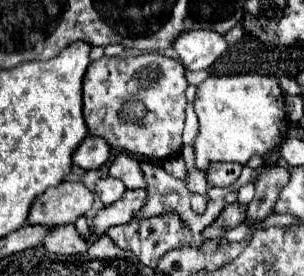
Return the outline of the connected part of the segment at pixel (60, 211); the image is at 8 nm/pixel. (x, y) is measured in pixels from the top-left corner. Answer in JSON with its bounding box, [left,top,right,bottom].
[27,182,93,224]

